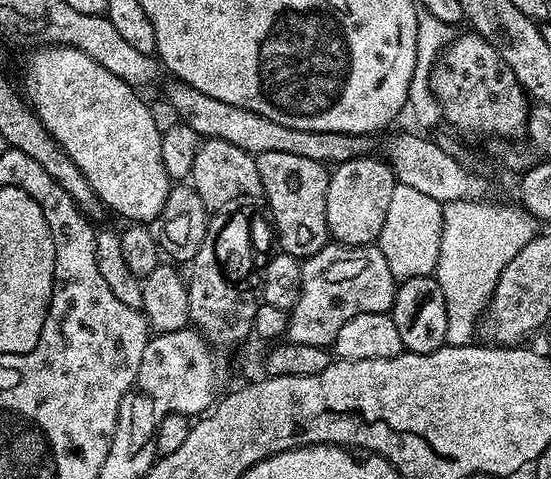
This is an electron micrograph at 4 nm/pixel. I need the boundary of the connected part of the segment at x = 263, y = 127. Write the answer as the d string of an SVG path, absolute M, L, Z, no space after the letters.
M173 79L170 82L163 93L164 100L169 101L171 107L175 107L178 118L184 124L190 125L202 139L218 137L227 143L235 143L235 147L254 155L263 151L283 151L287 155L303 155L303 159L315 159L326 167L336 167L344 161L364 157L370 152L368 136L331 131L318 133L295 131L295 127L283 127L283 123L263 119L263 115L255 111L247 111L243 107L223 103L223 99L211 99L211 95L203 95L203 91L191 87L185 81Z

